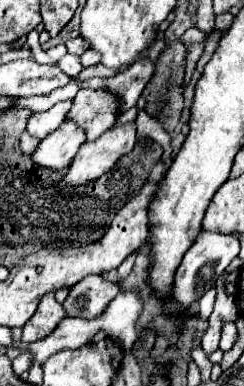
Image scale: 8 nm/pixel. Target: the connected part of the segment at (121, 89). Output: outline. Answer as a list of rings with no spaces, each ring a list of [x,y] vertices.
[[[143,58],[143,60],[137,60],[129,70],[113,78],[91,78],[85,82],[79,82],[79,88],[107,88],[125,102],[125,110],[127,110],[137,104],[137,98],[141,96],[145,84],[151,80],[153,72],[155,72],[153,60]]]

